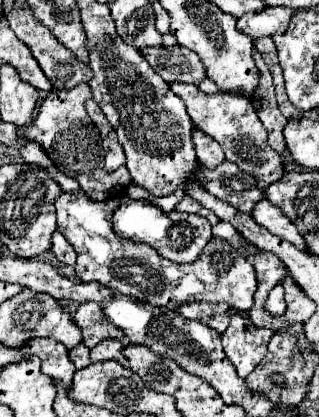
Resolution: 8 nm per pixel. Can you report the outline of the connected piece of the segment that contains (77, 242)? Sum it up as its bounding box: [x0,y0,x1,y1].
[54,189,258,311]

